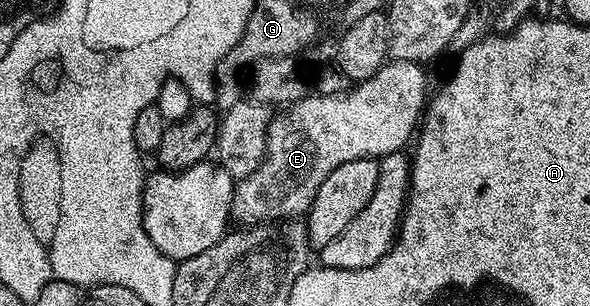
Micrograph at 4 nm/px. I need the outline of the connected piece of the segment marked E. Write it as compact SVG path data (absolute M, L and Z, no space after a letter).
M392 58L380 67L378 74L353 83L346 92L329 96L309 94L300 101L281 107L277 111L280 113L277 116L275 113L268 121L264 161L258 166L258 170L254 170L254 174L235 181L231 219L240 220L236 222L241 225L251 226L303 217L314 202L314 194L318 194L318 186L326 182L330 170L338 170L342 162L354 162L358 158L370 160L401 151L405 147L403 144L408 139L413 139L426 107L429 92L423 70L425 69L414 61Z

